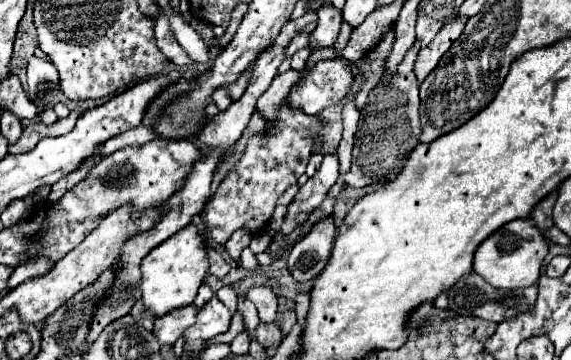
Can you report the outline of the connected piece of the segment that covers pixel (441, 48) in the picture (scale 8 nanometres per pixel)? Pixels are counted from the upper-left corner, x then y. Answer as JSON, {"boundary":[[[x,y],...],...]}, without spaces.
{"boundary":[[[455,17],[455,19],[451,19],[449,23],[443,25],[443,29],[437,33],[437,37],[419,51],[419,59],[415,63],[415,75],[417,75],[419,81],[423,81],[425,75],[429,75],[437,67],[439,59],[443,57],[443,53],[463,33],[465,23],[467,23],[467,17]]]}

